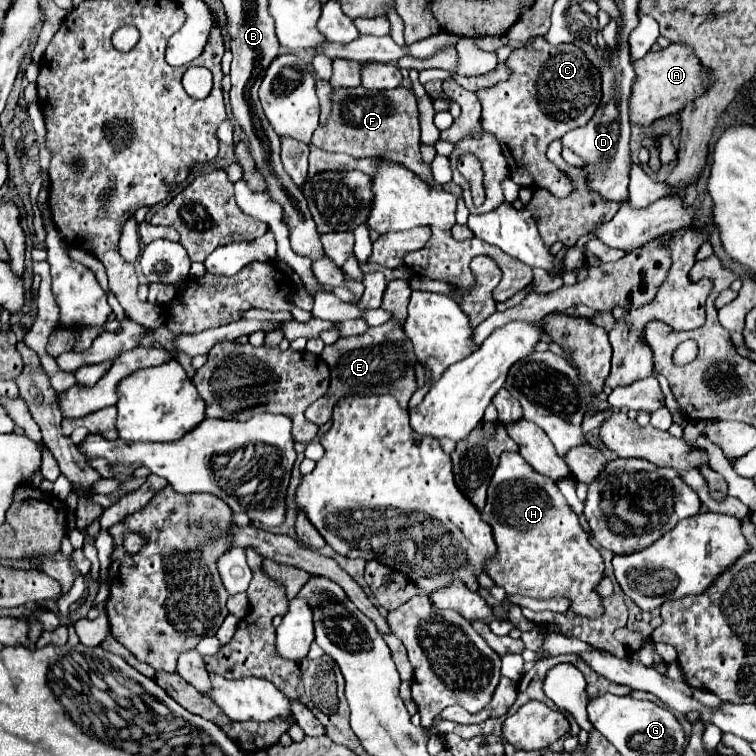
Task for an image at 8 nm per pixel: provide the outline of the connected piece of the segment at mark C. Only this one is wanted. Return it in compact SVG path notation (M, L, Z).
M538 37L532 45L518 47L510 55L508 65L512 69L512 75L508 81L502 81L494 87L476 91L476 95L482 103L482 127L496 135L496 139L504 151L504 157L508 159L508 169L510 169L512 181L516 185L530 187L530 189L546 189L552 195L566 197L574 191L572 181L564 171L560 171L554 163L550 163L546 159L546 149L554 139L564 137L568 131L582 127L592 119L592 115L600 103L600 97L602 97L598 69L594 69L590 65L590 61L582 55L582 51L578 51L578 47L574 47L574 45L550 47L542 37Z

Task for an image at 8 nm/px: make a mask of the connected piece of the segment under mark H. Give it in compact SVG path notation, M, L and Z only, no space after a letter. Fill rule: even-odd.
M502 453L500 463L488 485L488 499L482 511L482 519L494 531L496 555L484 561L482 571L508 595L524 595L532 599L552 599L552 597L568 597L572 599L570 609L578 611L586 617L602 615L602 597L594 591L596 583L604 573L604 561L600 551L590 543L588 535L580 527L578 515L570 509L566 499L562 497L558 485L544 475L538 475L520 453Z

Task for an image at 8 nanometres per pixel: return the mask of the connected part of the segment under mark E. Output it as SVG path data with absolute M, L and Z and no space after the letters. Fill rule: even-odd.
M396 319L388 321L380 327L370 327L362 335L342 337L334 345L324 347L320 357L330 365L332 377L330 377L330 389L326 391L324 399L306 409L305 417L308 417L316 425L324 425L330 419L332 407L342 397L390 393L398 399L400 407L406 409L412 393L418 387L416 385L416 373L414 373L418 357L414 353L410 339L404 333L404 323L396 321Z

